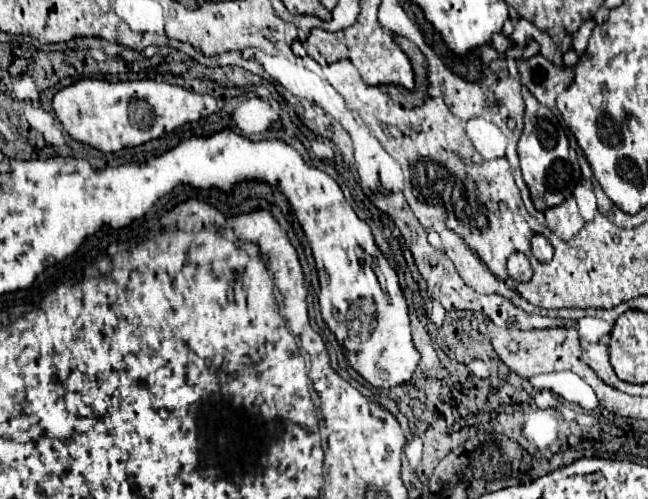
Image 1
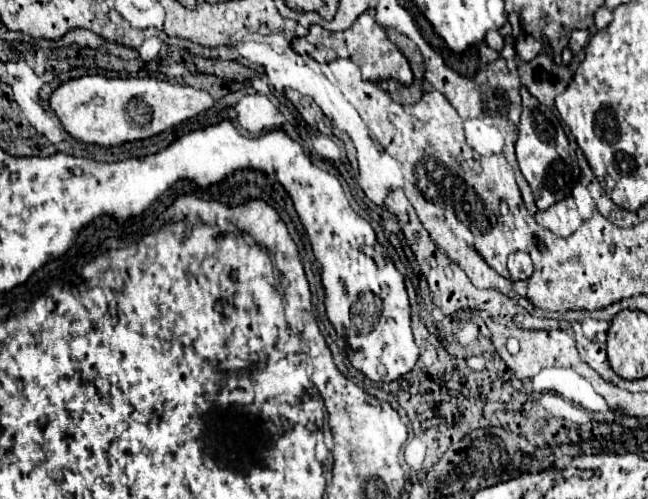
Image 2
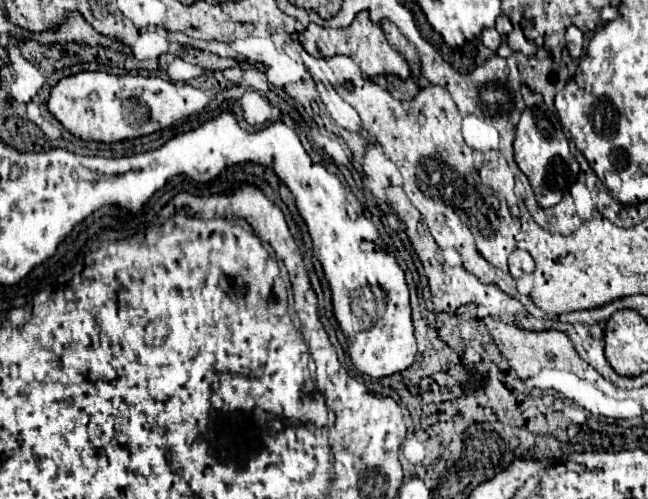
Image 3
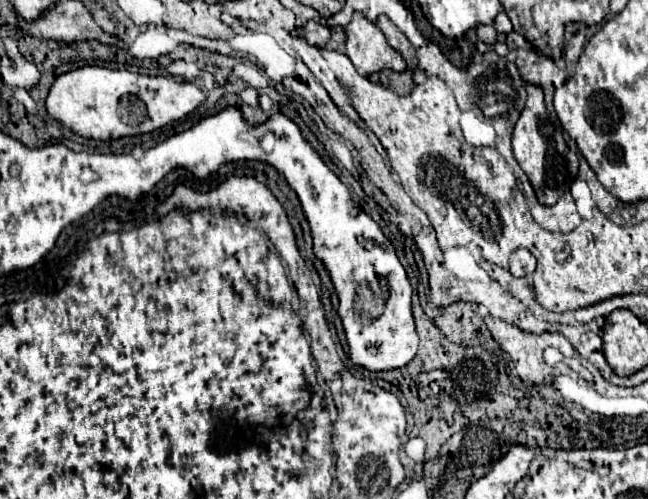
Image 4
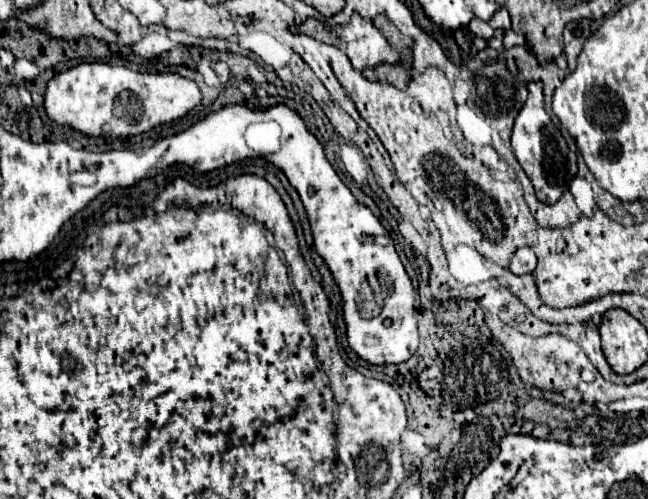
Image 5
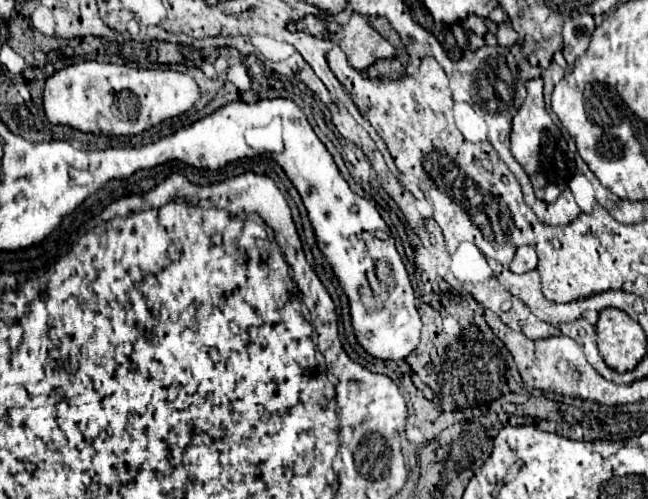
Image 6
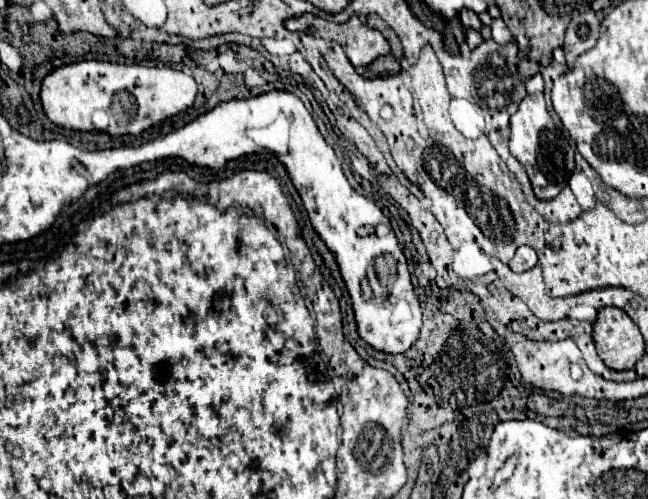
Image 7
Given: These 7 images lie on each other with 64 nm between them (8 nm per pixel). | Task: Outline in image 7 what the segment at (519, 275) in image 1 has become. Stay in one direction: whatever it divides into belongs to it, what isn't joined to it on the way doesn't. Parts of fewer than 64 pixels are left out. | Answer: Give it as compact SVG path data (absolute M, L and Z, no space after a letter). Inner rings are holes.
M520 246L508 266L510 266L510 270L514 270L514 272L526 272L526 270L534 268L536 262L538 262L536 252L534 252L530 246Z

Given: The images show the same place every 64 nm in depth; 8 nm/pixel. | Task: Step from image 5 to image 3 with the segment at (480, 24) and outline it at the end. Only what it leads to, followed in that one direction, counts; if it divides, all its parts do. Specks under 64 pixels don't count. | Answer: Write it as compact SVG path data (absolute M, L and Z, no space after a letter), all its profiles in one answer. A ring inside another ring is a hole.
M486 28L484 32L482 32L482 36L480 36L480 40L482 40L482 44L486 46L486 48L490 48L490 50L498 50L498 46L500 46L500 34L496 32L496 28Z

